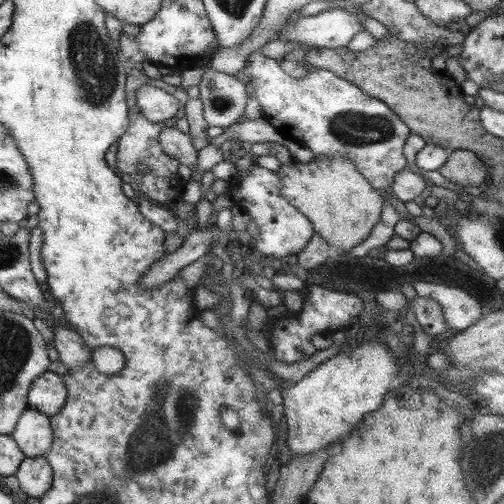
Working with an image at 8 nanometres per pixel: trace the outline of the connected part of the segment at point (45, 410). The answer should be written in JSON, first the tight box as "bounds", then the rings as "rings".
{"bounds":[26,371,67,417],"rings":[[[52,371],[42,372],[29,384],[26,403],[29,408],[50,417],[59,412],[66,394],[67,391],[59,375]]]}

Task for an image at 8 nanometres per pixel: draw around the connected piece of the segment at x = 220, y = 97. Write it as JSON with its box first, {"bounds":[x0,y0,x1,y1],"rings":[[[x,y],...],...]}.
{"bounds":[197,61,247,130],"rings":[[[210,61],[205,63],[201,80],[197,84],[202,113],[209,127],[220,126],[223,130],[243,115],[247,103],[245,87],[233,75],[211,70]]]}

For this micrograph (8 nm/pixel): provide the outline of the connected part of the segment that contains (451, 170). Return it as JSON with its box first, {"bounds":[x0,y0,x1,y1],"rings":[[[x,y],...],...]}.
{"bounds":[436,150,487,187],"rings":[[[467,150],[448,151],[447,160],[436,170],[449,182],[477,187],[487,176],[486,166]]]}

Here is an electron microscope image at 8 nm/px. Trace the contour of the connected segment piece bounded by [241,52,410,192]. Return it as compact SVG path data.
M260 52L251 53L247 60L249 65L247 67L244 65L241 72L253 86L255 99L262 108L263 119L275 128L283 138L309 148L314 156L347 158L377 192L380 188L388 190L394 176L400 170L409 169L402 155L402 149L410 130L379 99L367 96L358 87L338 78L333 72L326 69L310 68L305 77L291 78L281 70L277 60L265 57Z

